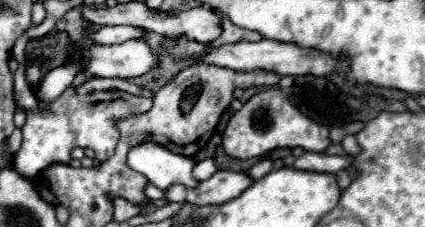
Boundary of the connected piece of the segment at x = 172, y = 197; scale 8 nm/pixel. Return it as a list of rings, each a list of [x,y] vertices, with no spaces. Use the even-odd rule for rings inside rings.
[[[218,170],[212,178],[198,182],[194,188],[188,188],[184,184],[172,184],[164,190],[166,202],[186,202],[194,206],[204,204],[224,204],[232,198],[236,198],[240,192],[244,192],[252,180],[242,172],[230,172],[230,170]]]

